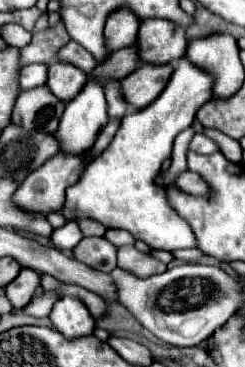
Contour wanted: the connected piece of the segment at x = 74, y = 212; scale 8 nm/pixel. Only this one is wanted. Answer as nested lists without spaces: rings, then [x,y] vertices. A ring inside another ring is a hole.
[[[185,58],[177,60],[161,96],[147,108],[127,114],[103,154],[81,172],[81,178],[71,188],[67,188],[67,202],[61,214],[65,214],[67,220],[91,218],[105,228],[123,228],[153,250],[173,252],[179,248],[197,248],[195,234],[187,222],[169,208],[165,188],[155,186],[153,180],[163,160],[171,156],[175,136],[189,128],[195,112],[209,102],[211,86],[211,76]]]

